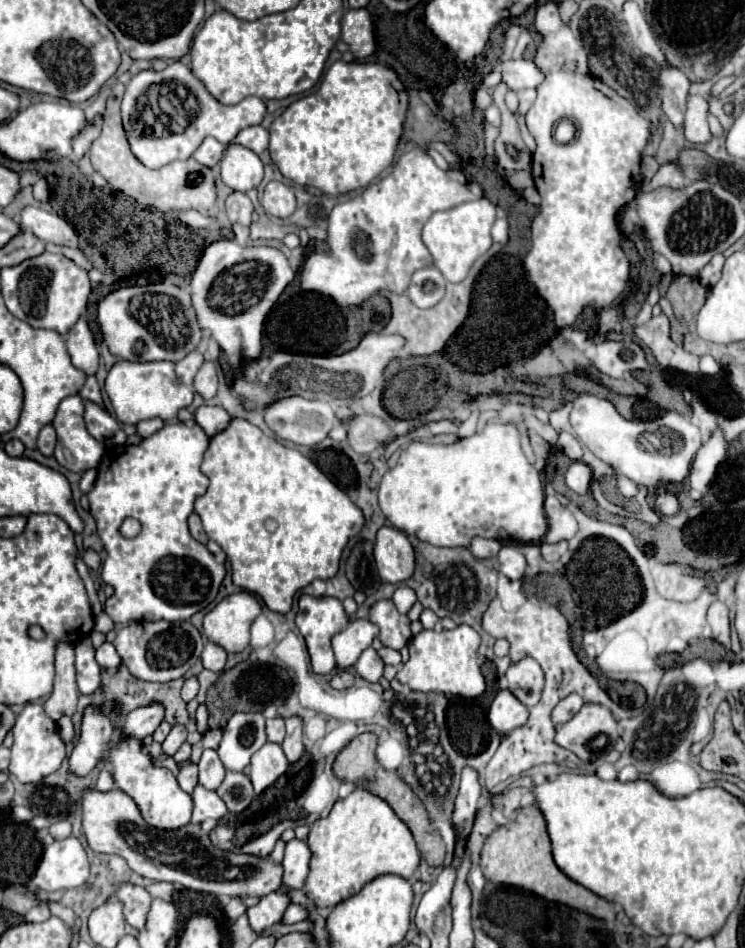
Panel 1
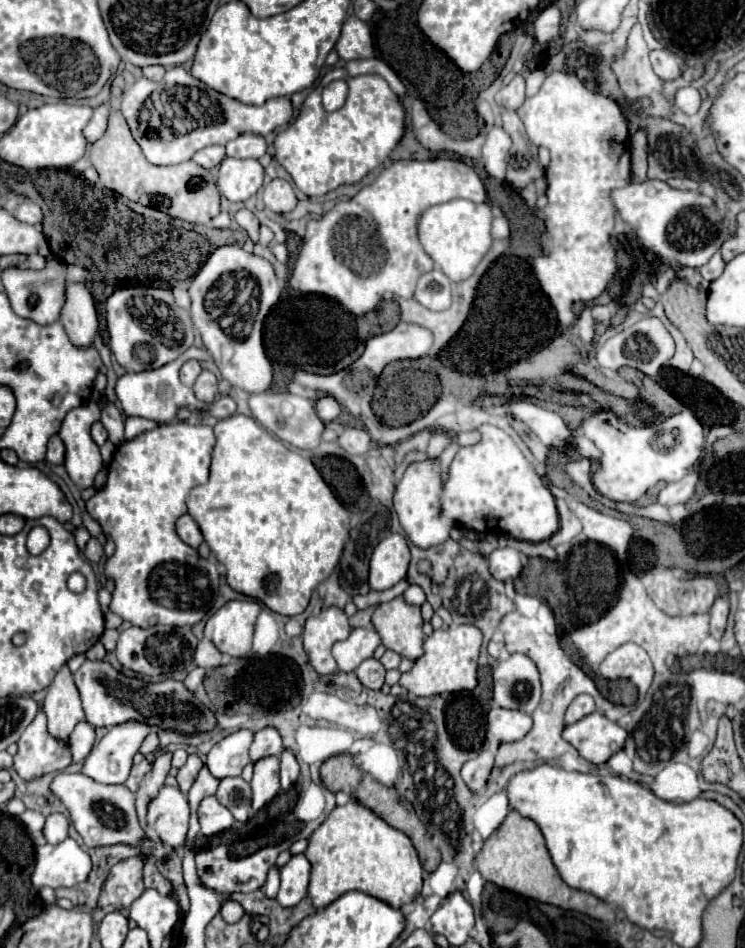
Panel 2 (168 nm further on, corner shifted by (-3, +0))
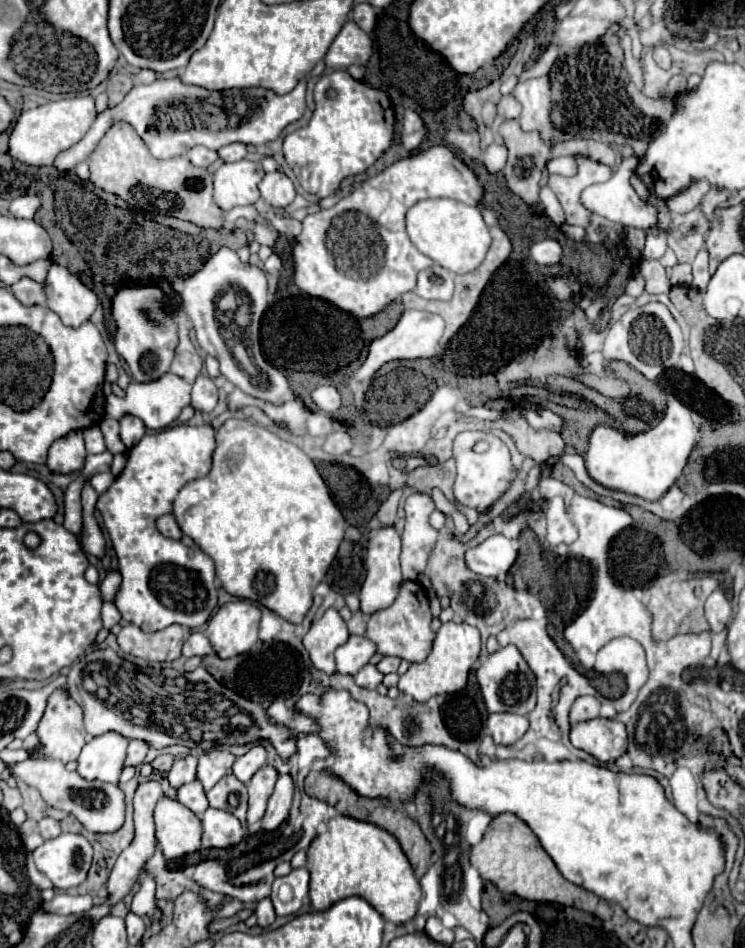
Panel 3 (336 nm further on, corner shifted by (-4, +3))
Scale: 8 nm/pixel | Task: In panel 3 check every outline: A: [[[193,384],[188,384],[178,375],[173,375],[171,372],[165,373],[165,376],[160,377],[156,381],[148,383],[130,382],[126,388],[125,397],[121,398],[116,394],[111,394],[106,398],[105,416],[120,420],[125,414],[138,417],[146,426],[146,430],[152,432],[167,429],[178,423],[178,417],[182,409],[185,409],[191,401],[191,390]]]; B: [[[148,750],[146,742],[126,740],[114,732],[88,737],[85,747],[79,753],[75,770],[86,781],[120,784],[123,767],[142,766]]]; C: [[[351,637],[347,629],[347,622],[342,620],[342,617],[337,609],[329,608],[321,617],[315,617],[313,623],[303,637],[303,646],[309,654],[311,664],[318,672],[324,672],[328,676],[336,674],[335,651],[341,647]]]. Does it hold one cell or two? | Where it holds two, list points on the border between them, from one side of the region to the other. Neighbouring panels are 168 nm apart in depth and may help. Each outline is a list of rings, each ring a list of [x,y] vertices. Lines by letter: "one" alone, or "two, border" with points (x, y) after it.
A: one
B: two, border (129, 740), (122, 761), (125, 766)
C: one

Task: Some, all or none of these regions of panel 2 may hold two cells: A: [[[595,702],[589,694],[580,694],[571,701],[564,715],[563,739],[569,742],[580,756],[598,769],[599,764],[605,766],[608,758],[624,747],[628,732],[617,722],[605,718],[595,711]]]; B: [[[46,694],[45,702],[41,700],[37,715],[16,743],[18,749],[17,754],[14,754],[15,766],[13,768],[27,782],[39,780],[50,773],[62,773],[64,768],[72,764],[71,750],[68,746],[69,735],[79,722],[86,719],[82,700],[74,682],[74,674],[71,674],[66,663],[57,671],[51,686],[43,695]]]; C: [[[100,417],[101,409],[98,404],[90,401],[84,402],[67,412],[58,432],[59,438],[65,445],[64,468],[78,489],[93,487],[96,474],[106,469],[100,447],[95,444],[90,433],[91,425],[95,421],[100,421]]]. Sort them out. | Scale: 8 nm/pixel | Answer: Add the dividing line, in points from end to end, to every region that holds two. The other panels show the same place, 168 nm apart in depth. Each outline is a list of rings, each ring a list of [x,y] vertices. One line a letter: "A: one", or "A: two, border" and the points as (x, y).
A: two, border (594, 711), (573, 723), (564, 725)
B: two, border (42, 706), (48, 731), (59, 739), (67, 741)
C: one

